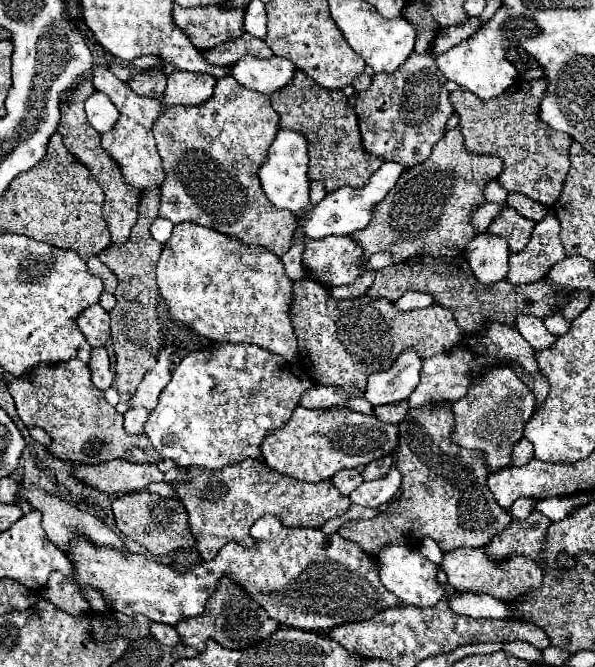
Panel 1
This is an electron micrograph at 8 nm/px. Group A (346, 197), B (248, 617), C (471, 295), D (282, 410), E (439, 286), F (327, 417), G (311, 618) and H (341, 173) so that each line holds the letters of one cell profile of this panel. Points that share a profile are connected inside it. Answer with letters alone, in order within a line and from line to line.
A
B
C E
D
F
G
H

